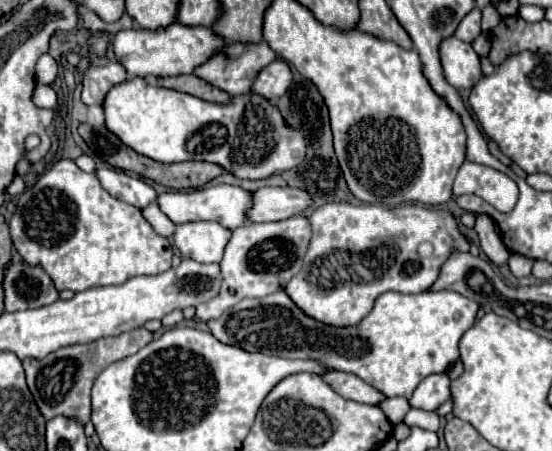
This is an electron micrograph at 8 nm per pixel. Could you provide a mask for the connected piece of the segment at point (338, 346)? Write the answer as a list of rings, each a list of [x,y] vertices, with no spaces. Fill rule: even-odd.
[[[281,290],[265,298],[243,298],[239,304],[223,312],[221,318],[209,320],[207,326],[211,334],[223,344],[241,346],[247,352],[263,352],[267,356],[313,358],[327,368],[359,376],[363,382],[379,388],[389,398],[393,396],[411,398],[413,390],[419,386],[423,378],[427,378],[429,374],[447,372],[447,368],[459,360],[459,338],[475,322],[477,310],[479,304],[475,300],[469,300],[459,292],[451,292],[451,290],[421,292],[421,294],[385,292],[375,300],[373,310],[359,322],[357,328],[355,326],[337,328],[303,314],[295,306],[295,302],[287,296],[287,292]]]

